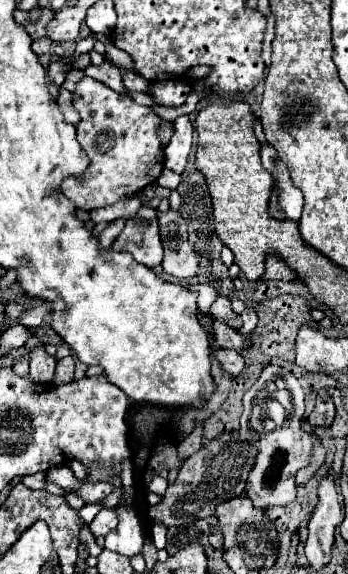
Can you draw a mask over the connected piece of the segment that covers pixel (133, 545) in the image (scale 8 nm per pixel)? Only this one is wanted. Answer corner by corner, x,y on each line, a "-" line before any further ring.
124,499
116,507
116,511
120,515
120,523
118,523
116,531
110,531
106,535
104,549
120,553
124,557
140,555
142,553
142,545
144,545
144,531
142,531
142,521
140,521
138,513
134,509
126,511

